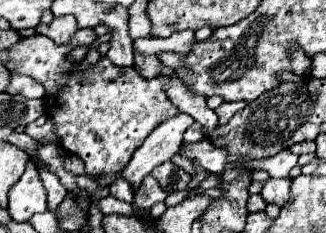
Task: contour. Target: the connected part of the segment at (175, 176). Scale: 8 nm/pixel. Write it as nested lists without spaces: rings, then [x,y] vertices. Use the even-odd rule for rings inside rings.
[[[170,161],[158,165],[150,175],[160,183],[160,187],[162,187],[166,193],[182,191],[182,189],[186,189],[188,183],[190,183],[190,175],[188,175],[184,169],[180,169],[180,167],[176,167],[174,163],[170,163]]]

